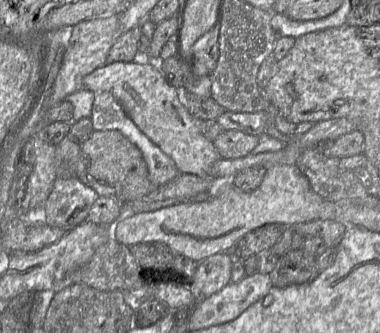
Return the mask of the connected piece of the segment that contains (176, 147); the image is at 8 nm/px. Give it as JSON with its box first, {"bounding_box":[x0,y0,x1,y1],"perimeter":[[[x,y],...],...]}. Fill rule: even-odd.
{"bounding_box":[83,62,220,176],"perimeter":[[[113,62],[86,75],[83,87],[112,93],[139,129],[173,160],[179,173],[207,176],[220,159],[214,143],[204,136],[200,121],[181,103],[181,92],[167,82],[158,64]]]}

